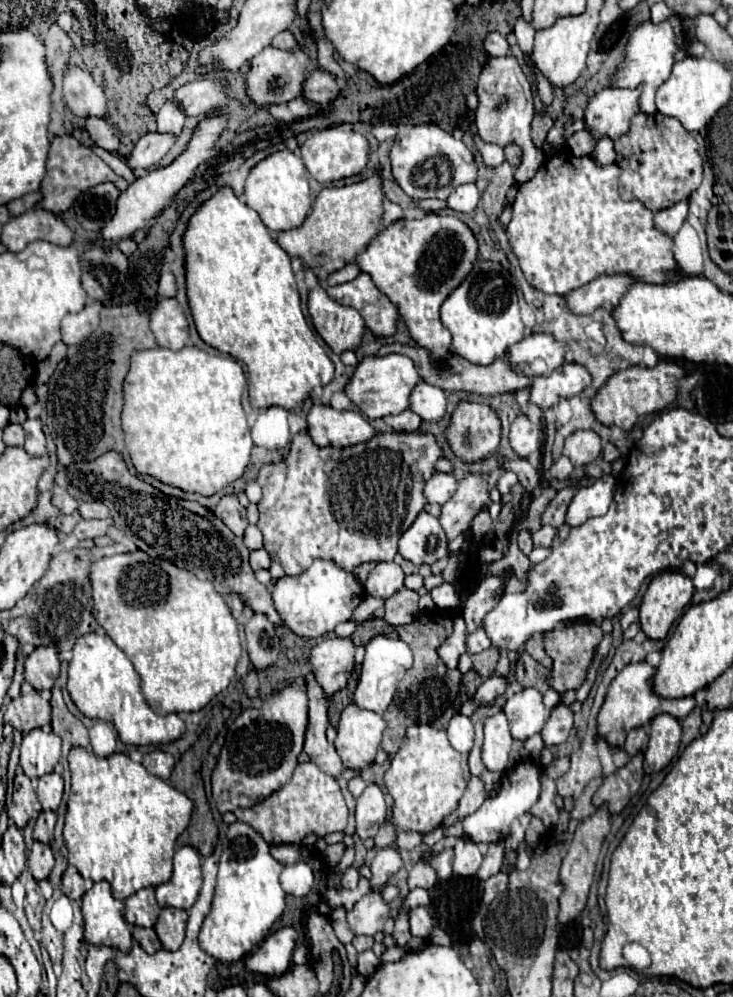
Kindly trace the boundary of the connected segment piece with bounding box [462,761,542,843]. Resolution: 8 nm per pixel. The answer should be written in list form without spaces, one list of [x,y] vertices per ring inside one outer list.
[[[520,761],[520,763],[516,763],[516,767],[512,771],[504,771],[498,793],[494,797],[488,797],[480,809],[476,809],[472,815],[466,815],[462,819],[466,837],[472,839],[474,843],[496,843],[496,841],[506,839],[512,821],[522,817],[524,813],[528,813],[530,807],[538,801],[540,775],[542,775],[542,769],[534,761]]]

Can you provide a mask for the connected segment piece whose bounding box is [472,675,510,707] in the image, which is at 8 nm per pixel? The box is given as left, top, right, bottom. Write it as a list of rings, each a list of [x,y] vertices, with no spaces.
[[[492,675],[492,677],[488,677],[486,681],[480,683],[480,687],[476,689],[476,693],[472,695],[472,701],[474,701],[478,707],[482,707],[482,705],[486,705],[486,703],[494,703],[494,699],[500,697],[500,695],[506,691],[508,683],[510,683],[508,679],[502,679],[502,677]]]

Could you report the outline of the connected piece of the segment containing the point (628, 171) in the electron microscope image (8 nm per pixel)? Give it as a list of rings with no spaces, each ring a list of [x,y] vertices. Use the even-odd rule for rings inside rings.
[[[662,113],[634,115],[630,131],[616,141],[616,163],[622,169],[622,199],[636,199],[650,211],[672,207],[680,199],[690,197],[690,193],[702,183],[702,157],[698,153],[696,139],[678,119]]]

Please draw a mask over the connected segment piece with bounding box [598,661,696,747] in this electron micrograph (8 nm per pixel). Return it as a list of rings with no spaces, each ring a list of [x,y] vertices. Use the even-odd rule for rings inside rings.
[[[640,661],[640,663],[630,663],[626,665],[620,675],[616,675],[616,679],[612,681],[606,701],[598,713],[598,735],[604,737],[608,743],[622,747],[624,745],[624,735],[634,729],[634,727],[642,727],[648,725],[658,713],[666,713],[670,711],[670,715],[674,715],[676,719],[684,719],[694,707],[696,707],[696,699],[694,697],[680,697],[680,699],[666,699],[660,697],[652,691],[652,677],[654,677],[654,667],[650,667],[648,663]]]

